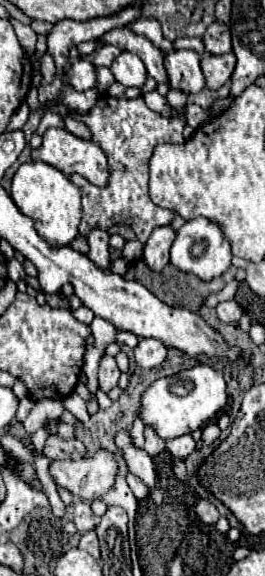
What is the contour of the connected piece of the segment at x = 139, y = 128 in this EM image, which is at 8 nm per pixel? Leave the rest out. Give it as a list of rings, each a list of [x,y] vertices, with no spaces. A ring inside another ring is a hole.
[[[100,96],[96,106],[86,114],[78,114],[76,110],[68,110],[68,116],[84,122],[92,133],[92,141],[98,142],[100,148],[106,152],[108,162],[110,162],[110,180],[106,188],[92,186],[90,182],[82,178],[72,178],[72,182],[82,190],[82,222],[80,222],[80,234],[88,236],[92,228],[110,228],[114,224],[128,224],[140,242],[146,242],[152,234],[154,228],[172,224],[174,212],[166,208],[158,208],[150,196],[148,196],[148,178],[150,178],[150,168],[148,162],[154,154],[154,148],[158,144],[184,144],[182,128],[186,124],[184,118],[162,118],[160,114],[152,112],[144,98],[138,96],[134,100],[124,100],[116,96]]]

